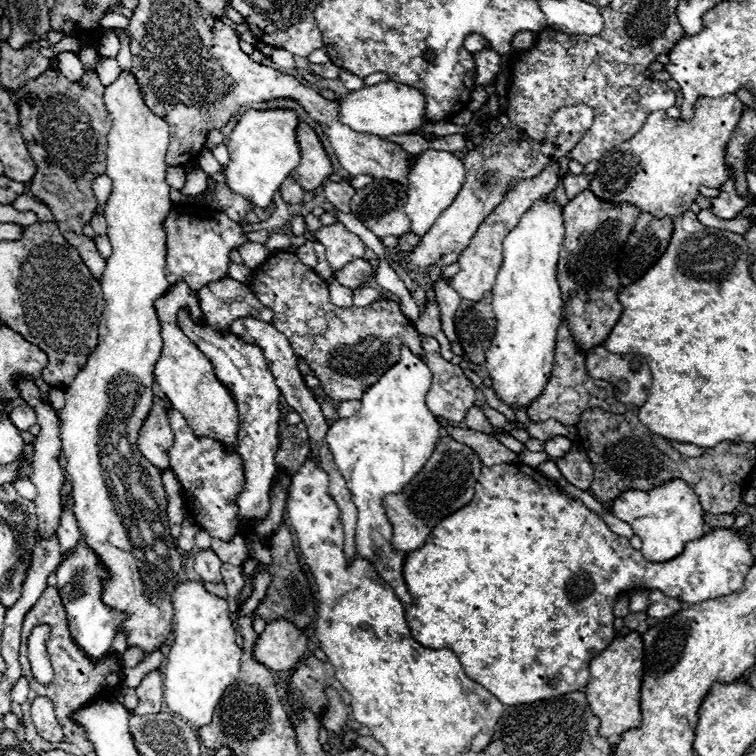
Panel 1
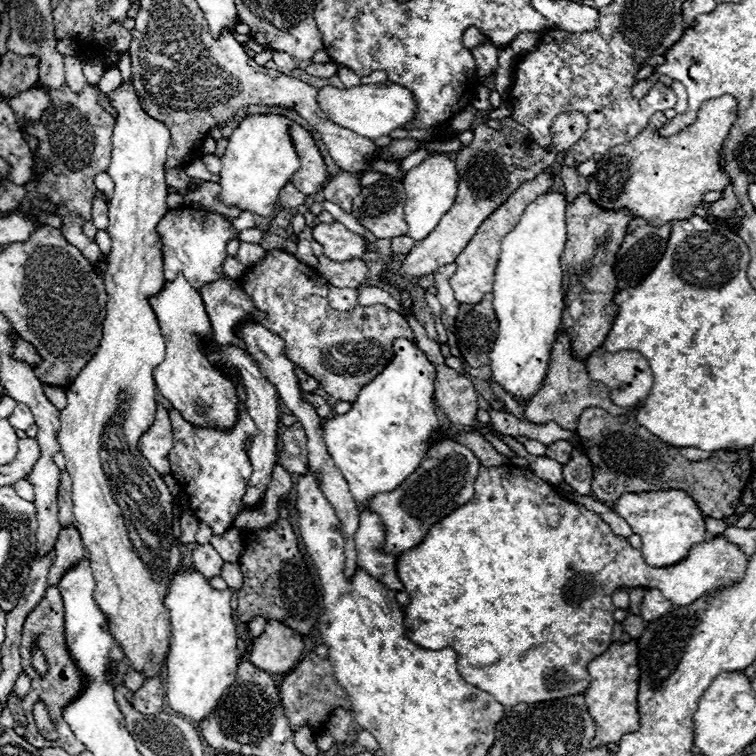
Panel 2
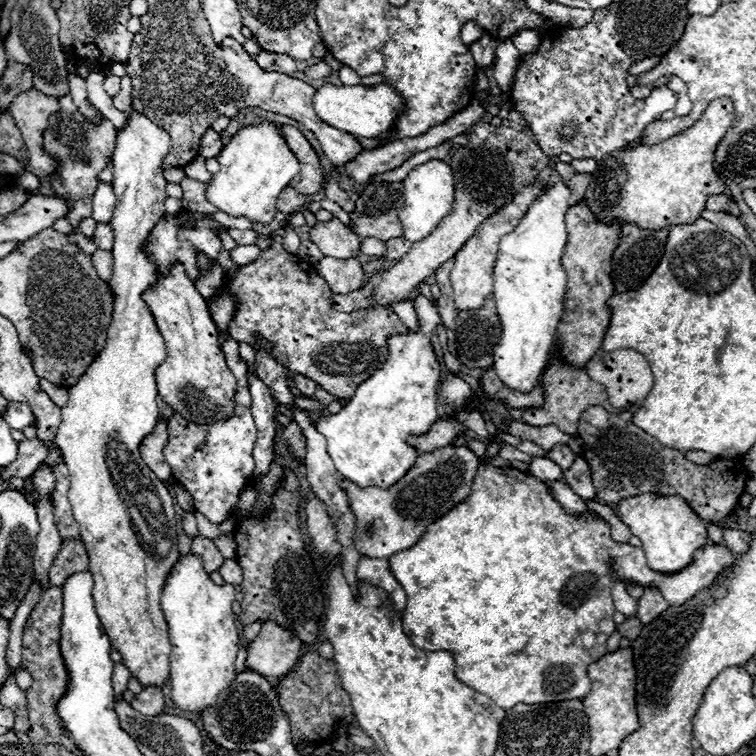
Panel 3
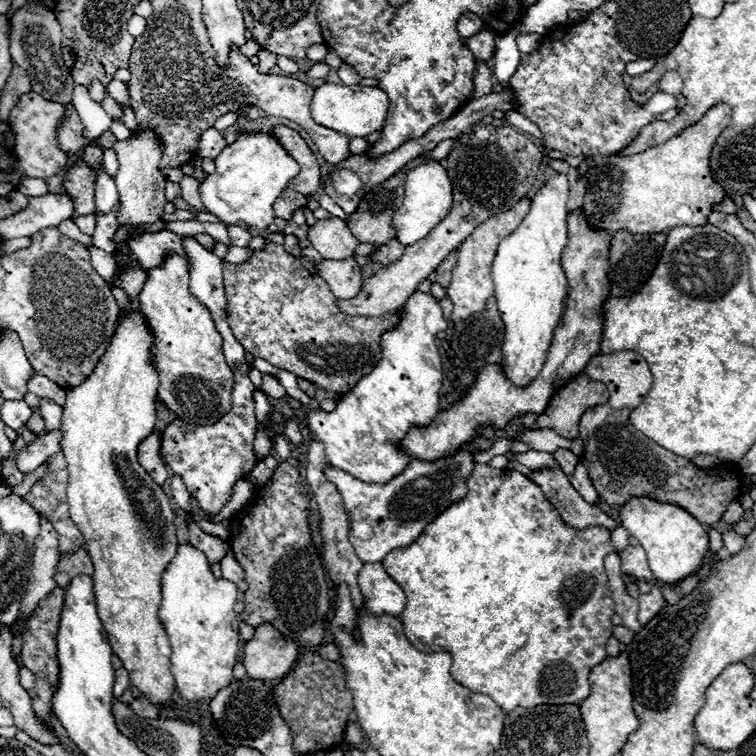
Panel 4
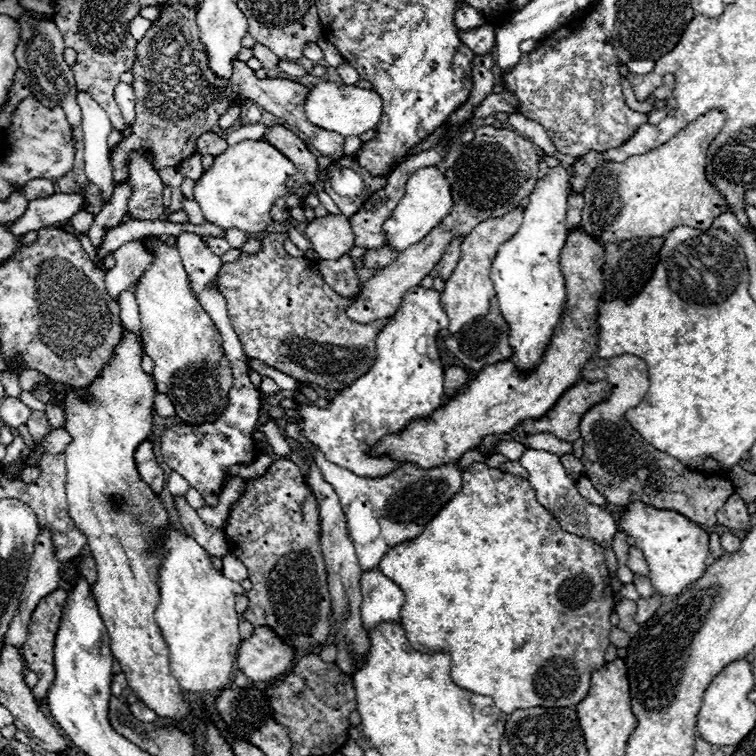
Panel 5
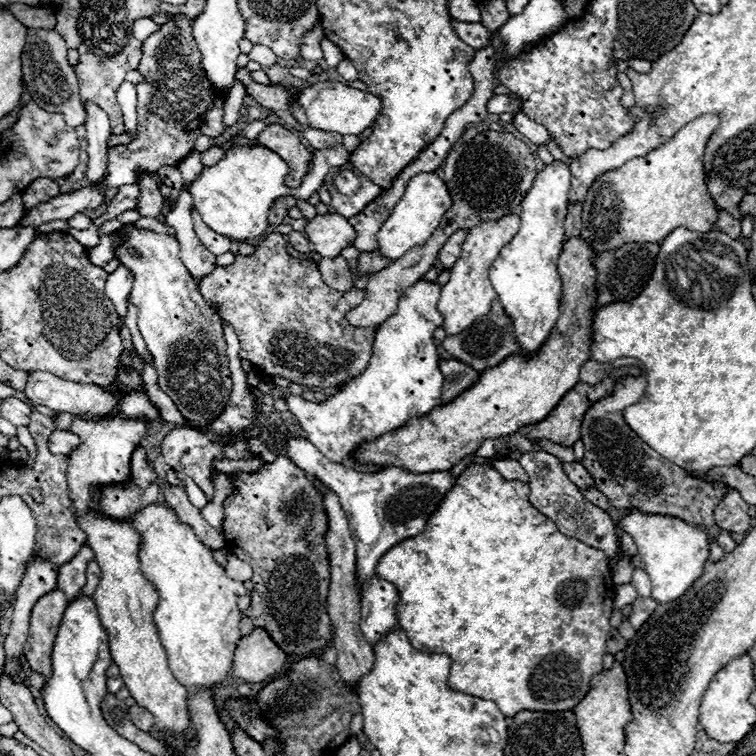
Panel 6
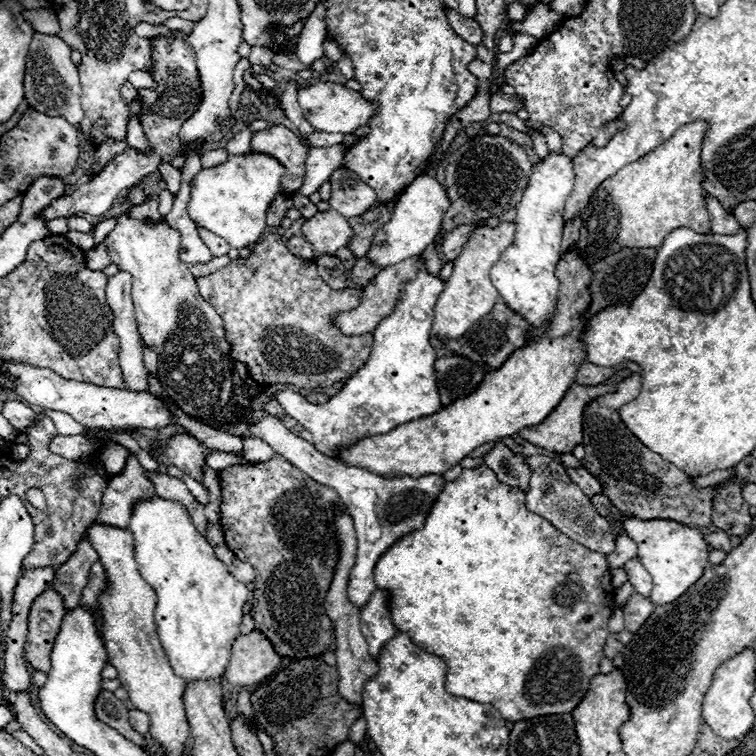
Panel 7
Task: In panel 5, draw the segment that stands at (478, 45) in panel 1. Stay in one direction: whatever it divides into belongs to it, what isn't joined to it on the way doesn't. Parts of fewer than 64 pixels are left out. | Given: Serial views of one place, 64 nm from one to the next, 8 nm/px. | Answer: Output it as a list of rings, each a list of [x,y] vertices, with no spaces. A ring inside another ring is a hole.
[[[462,4],[462,6],[456,10],[454,20],[456,20],[458,30],[472,30],[474,26],[478,28],[478,26],[484,24],[482,14],[480,14],[478,10],[472,10],[468,4]]]

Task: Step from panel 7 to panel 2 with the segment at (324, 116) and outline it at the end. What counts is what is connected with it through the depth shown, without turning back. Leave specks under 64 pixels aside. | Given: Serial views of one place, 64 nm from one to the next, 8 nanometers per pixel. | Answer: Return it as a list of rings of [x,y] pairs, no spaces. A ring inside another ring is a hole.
[[[380,82],[380,84],[360,84],[354,88],[338,90],[334,86],[324,86],[318,90],[320,108],[342,128],[348,128],[360,136],[380,138],[388,136],[396,128],[404,128],[414,120],[416,114],[416,98],[414,94],[404,88],[396,86],[394,82]]]

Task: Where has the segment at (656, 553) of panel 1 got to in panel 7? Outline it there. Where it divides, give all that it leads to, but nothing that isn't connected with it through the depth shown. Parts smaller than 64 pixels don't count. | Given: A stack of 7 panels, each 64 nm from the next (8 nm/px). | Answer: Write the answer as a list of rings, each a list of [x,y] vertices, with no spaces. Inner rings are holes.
[[[628,518],[622,528],[638,546],[638,560],[652,576],[652,594],[650,600],[656,606],[670,604],[680,598],[704,572],[708,564],[710,546],[704,540],[704,534],[696,528],[688,528],[674,520],[636,520]]]

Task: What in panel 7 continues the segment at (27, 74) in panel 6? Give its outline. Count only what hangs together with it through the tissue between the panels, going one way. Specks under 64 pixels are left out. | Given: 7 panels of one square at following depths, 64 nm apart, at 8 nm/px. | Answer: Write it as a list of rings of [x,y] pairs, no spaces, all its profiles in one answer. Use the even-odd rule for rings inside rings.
[[[40,32],[34,34],[28,56],[26,56],[24,90],[26,90],[26,98],[28,98],[30,106],[36,108],[38,112],[62,116],[74,126],[78,126],[82,122],[84,112],[80,106],[82,86],[80,86],[80,78],[78,78],[78,68],[70,60],[70,48],[66,46],[66,42],[62,38],[40,34]]]

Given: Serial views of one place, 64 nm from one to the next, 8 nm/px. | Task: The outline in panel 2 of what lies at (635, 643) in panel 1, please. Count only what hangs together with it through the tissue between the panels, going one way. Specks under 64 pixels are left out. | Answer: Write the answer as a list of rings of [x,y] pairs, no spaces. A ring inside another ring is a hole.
[[[612,642],[610,648],[600,654],[600,658],[594,658],[588,664],[590,672],[590,686],[584,692],[588,712],[596,720],[596,736],[592,740],[592,746],[600,744],[618,744],[620,738],[628,732],[634,732],[640,728],[640,714],[638,714],[638,642]]]

